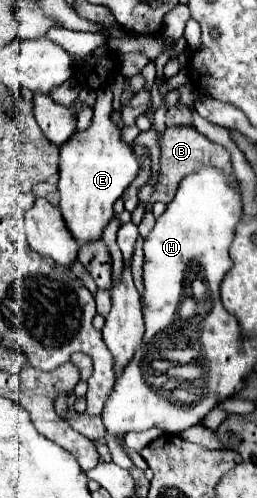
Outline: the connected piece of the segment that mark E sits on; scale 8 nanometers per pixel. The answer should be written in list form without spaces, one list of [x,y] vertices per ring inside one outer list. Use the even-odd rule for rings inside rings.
[[[98,89],[96,95],[90,127],[74,131],[72,137],[60,145],[60,209],[80,245],[100,239],[104,227],[114,217],[114,201],[122,197],[140,169],[134,149],[122,141],[122,129],[112,121],[112,91]]]

